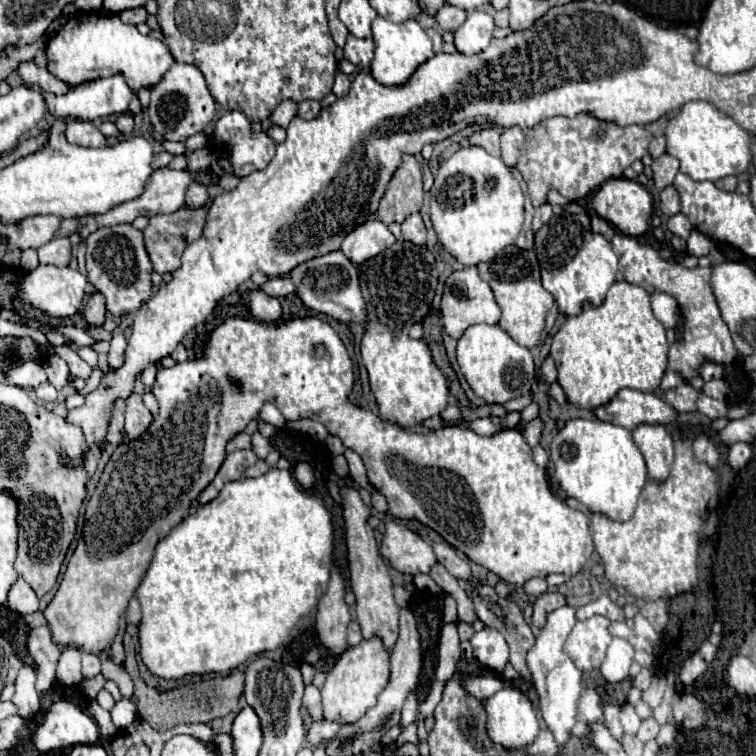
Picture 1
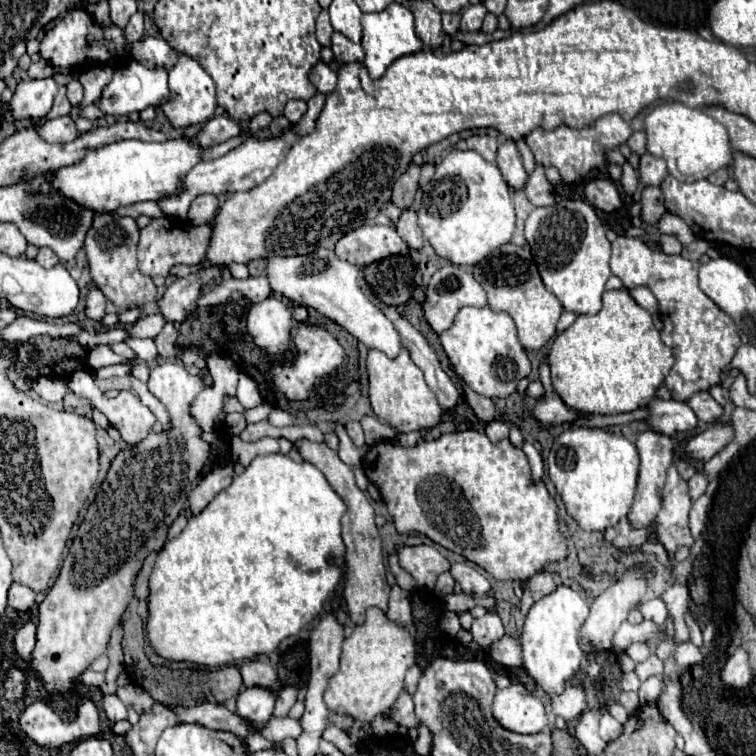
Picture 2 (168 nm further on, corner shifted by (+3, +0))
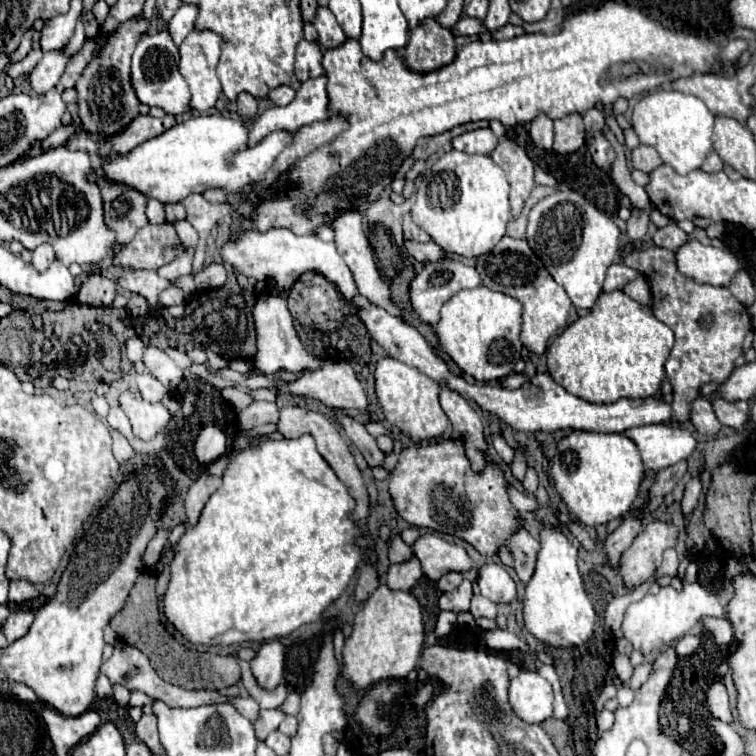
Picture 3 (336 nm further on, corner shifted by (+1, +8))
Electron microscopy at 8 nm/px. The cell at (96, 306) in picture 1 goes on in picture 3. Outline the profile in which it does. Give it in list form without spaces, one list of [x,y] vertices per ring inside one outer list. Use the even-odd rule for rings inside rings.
[[[93,274],[83,282],[79,290],[79,302],[89,306],[111,306],[115,294],[117,294],[117,288],[113,280]]]

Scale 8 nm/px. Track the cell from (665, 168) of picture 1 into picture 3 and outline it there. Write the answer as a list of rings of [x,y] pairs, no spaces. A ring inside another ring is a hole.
[[[637,146],[635,150],[633,150],[633,156],[631,156],[631,166],[635,168],[635,170],[641,170],[641,172],[645,172],[645,174],[649,174],[649,172],[653,172],[655,168],[659,168],[663,164],[663,160],[659,158],[659,154],[657,154],[657,150],[653,148],[653,146]]]

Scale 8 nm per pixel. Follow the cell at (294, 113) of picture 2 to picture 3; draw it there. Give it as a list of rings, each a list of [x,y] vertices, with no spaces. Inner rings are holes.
[[[279,86],[275,88],[271,94],[269,94],[269,100],[277,106],[287,106],[293,102],[293,96],[295,96],[295,90],[289,88],[289,86]]]

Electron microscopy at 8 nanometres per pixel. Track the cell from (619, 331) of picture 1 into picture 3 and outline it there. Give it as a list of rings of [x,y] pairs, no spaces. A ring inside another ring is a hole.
[[[623,290],[601,292],[597,304],[587,316],[577,318],[569,328],[565,328],[547,348],[547,368],[549,374],[573,396],[579,396],[595,404],[611,404],[619,398],[649,398],[661,390],[665,378],[665,360],[673,348],[673,332],[669,326],[653,316],[649,306],[635,302]]]

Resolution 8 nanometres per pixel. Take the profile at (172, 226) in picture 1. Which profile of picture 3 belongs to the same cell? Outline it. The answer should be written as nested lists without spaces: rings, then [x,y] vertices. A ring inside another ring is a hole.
[[[147,224],[141,228],[129,246],[119,250],[113,260],[121,268],[159,270],[185,252],[173,224]]]

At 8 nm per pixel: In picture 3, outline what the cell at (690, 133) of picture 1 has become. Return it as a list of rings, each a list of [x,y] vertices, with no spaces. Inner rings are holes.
[[[657,90],[643,96],[633,108],[633,130],[637,132],[641,144],[653,146],[661,160],[669,164],[677,174],[689,174],[705,162],[709,152],[713,152],[713,124],[715,114],[697,98],[681,94],[677,90]]]

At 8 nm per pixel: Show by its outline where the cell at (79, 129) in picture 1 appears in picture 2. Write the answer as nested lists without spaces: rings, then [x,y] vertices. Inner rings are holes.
[[[69,116],[49,118],[43,126],[37,126],[35,130],[45,142],[71,142],[77,138],[75,122]]]

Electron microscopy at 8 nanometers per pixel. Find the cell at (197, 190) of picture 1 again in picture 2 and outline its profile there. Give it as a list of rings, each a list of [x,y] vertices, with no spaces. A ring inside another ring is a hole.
[[[201,194],[201,196],[197,196],[191,202],[189,222],[193,226],[209,224],[213,220],[213,216],[217,214],[217,208],[219,208],[219,198],[217,196],[213,196],[213,194]]]

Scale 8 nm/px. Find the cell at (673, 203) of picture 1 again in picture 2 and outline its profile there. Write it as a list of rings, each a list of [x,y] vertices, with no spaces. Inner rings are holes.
[[[645,186],[641,192],[641,220],[655,224],[663,214],[665,206],[661,204],[661,190],[657,186]]]

